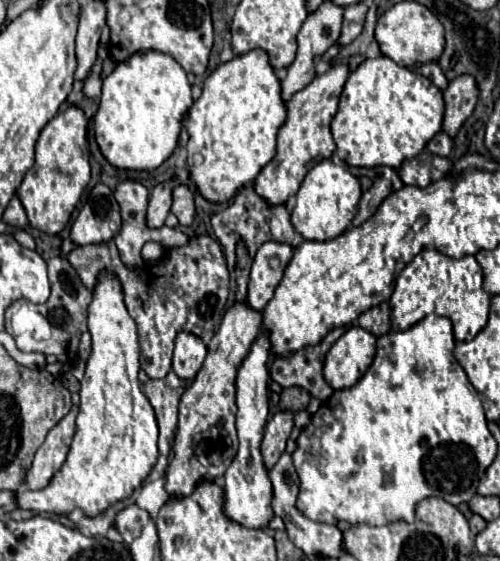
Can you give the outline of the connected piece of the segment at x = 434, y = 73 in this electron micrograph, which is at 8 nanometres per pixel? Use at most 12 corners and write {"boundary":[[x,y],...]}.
{"boundary":[[437,63],[415,69],[425,75],[441,91],[447,89],[447,79]]}

